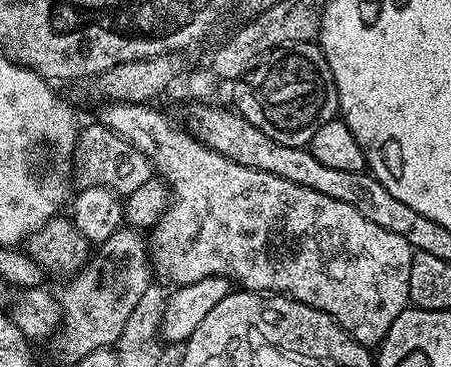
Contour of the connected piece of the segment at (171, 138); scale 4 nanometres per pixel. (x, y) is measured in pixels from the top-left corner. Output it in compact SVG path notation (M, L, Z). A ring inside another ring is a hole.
M109 102L101 110L100 125L108 126L123 140L127 140L139 152L143 152L152 162L154 171L164 178L169 184L171 201L167 212L157 221L148 235L149 257L153 264L156 277L166 283L173 282L174 287L195 284L199 280L207 280L211 276L228 278L230 283L239 285L249 292L264 292L269 296L284 296L293 298L296 302L307 304L324 314L330 314L349 335L366 348L376 348L381 345L382 340L387 336L391 324L395 324L395 316L403 312L410 305L409 285L411 284L411 260L414 256L414 249L403 236L395 232L387 232L387 228L379 228L379 224L371 224L363 212L351 208L351 204L343 204L343 200L334 200L332 196L323 196L323 192L315 192L315 188L303 188L299 184L291 184L291 180L283 180L283 176L275 176L271 172L263 172L255 168L247 168L243 164L235 164L235 160L227 160L219 152L207 148L198 138L193 137L188 129L176 126L167 115L161 110L156 110L156 105L143 102Z

